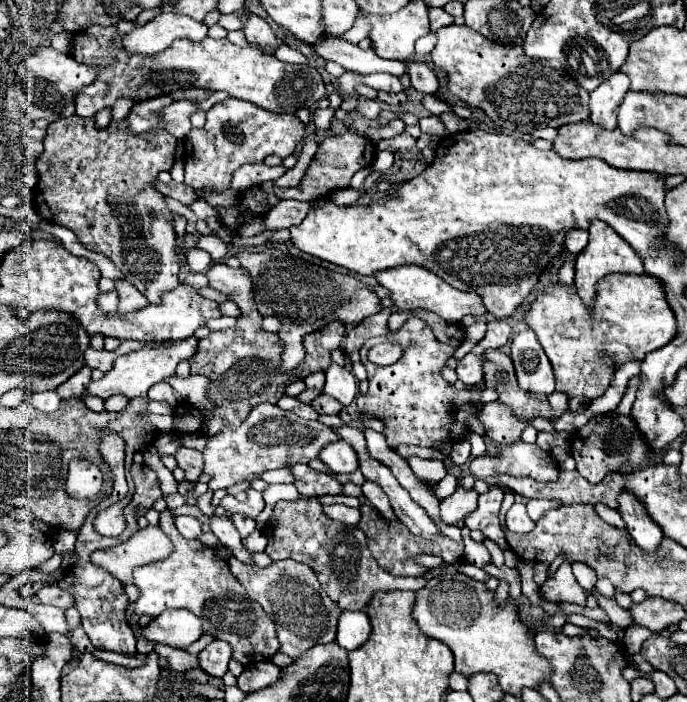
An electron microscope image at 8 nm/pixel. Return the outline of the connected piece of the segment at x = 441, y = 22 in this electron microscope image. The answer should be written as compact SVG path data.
M430 7L430 9L428 9L428 15L430 15L430 29L432 29L432 31L438 31L438 29L454 23L454 17L448 15L444 9L434 9L434 7Z

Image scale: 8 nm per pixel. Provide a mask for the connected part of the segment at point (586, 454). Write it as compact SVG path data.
M604 415L600 419L592 419L576 431L572 441L572 457L576 459L576 469L580 475L584 475L590 483L600 483L606 477L606 473L642 467L652 457L652 451L648 449L644 437L636 429L632 417Z

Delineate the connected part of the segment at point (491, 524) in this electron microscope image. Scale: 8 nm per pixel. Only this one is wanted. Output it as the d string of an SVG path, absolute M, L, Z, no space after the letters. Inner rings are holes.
M490 483L490 489L478 497L478 507L466 517L466 527L470 529L480 529L488 539L492 539L502 551L508 549L504 531L500 527L498 511L500 503L504 499L504 489L496 483Z

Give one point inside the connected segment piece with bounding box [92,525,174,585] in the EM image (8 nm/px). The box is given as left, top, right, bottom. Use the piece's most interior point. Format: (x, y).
(148, 545)

